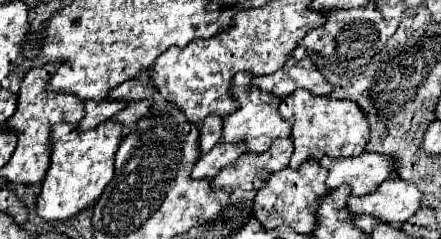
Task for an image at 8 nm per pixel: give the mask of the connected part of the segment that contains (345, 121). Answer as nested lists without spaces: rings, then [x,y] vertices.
[[[298,89],[298,91],[286,95],[280,101],[278,113],[292,125],[290,139],[294,141],[294,153],[292,153],[292,159],[290,159],[290,165],[288,165],[290,169],[298,169],[308,159],[320,161],[322,155],[328,155],[328,157],[354,157],[354,155],[360,155],[364,151],[366,141],[368,141],[368,123],[362,115],[360,107],[354,105],[352,101],[336,101],[336,99],[330,99],[330,97],[316,97],[316,95],[308,93],[306,89]]]

